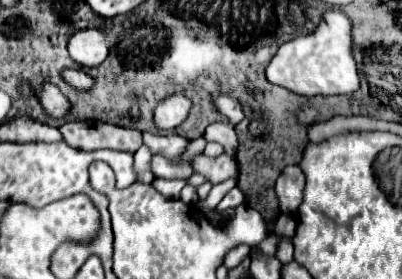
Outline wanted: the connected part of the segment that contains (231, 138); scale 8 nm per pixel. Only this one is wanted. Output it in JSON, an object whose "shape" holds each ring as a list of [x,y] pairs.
{"shape":[[[212,123],[206,133],[204,133],[204,139],[206,141],[218,141],[224,151],[228,155],[234,157],[234,151],[238,149],[238,141],[236,141],[236,135],[234,135],[234,125],[232,123]]]}

